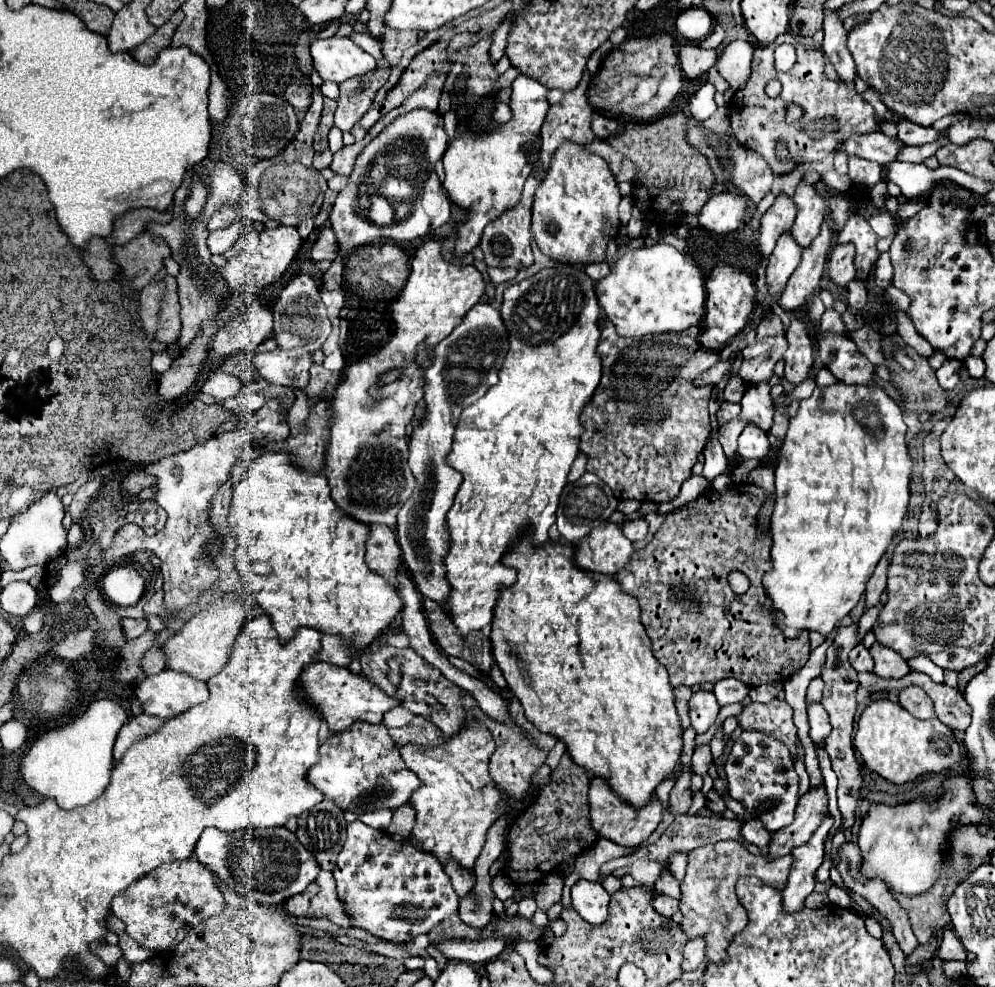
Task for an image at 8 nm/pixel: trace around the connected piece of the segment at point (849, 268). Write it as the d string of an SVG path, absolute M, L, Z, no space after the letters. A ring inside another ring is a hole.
M838 244L830 254L830 278L838 286L848 286L850 280L856 278L856 264L854 264L854 244Z

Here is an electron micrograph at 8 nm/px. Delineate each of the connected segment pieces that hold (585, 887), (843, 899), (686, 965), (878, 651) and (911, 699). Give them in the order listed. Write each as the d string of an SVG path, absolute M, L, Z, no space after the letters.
M578 880L572 886L572 906L590 924L602 924L606 920L608 900L610 894L604 890L600 882Z
M832 886L832 888L828 890L828 898L830 898L832 904L844 906L844 908L852 908L852 904L854 904L850 892L848 892L846 888L840 888L840 886Z
M704 936L692 938L684 948L682 970L694 970L698 966L704 966L704 952L706 952L706 938Z
M874 642L874 646L870 648L870 654L874 656L874 662L876 662L874 672L882 678L900 678L910 670L906 660L896 650L886 648L880 642Z
M910 686L906 690L900 692L900 700L898 700L910 714L914 714L916 718L936 718L934 712L934 702L930 700L930 696L918 688L918 686Z

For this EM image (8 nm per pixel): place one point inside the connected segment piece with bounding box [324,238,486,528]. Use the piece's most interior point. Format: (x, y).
(366, 466)

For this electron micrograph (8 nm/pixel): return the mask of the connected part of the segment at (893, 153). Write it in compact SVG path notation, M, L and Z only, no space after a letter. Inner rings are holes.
M882 132L854 134L844 142L844 150L848 152L848 156L856 154L860 158L880 162L884 166L894 162L902 148L904 148L904 142L898 136L886 136Z

